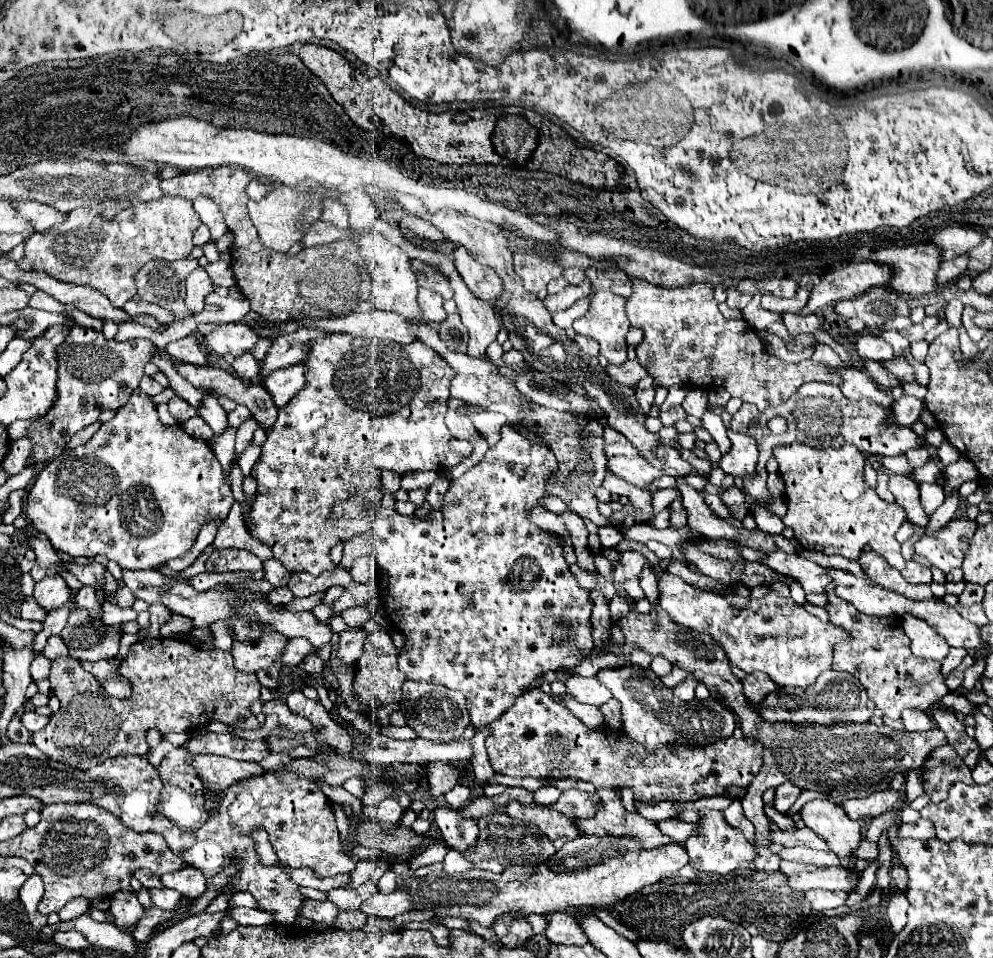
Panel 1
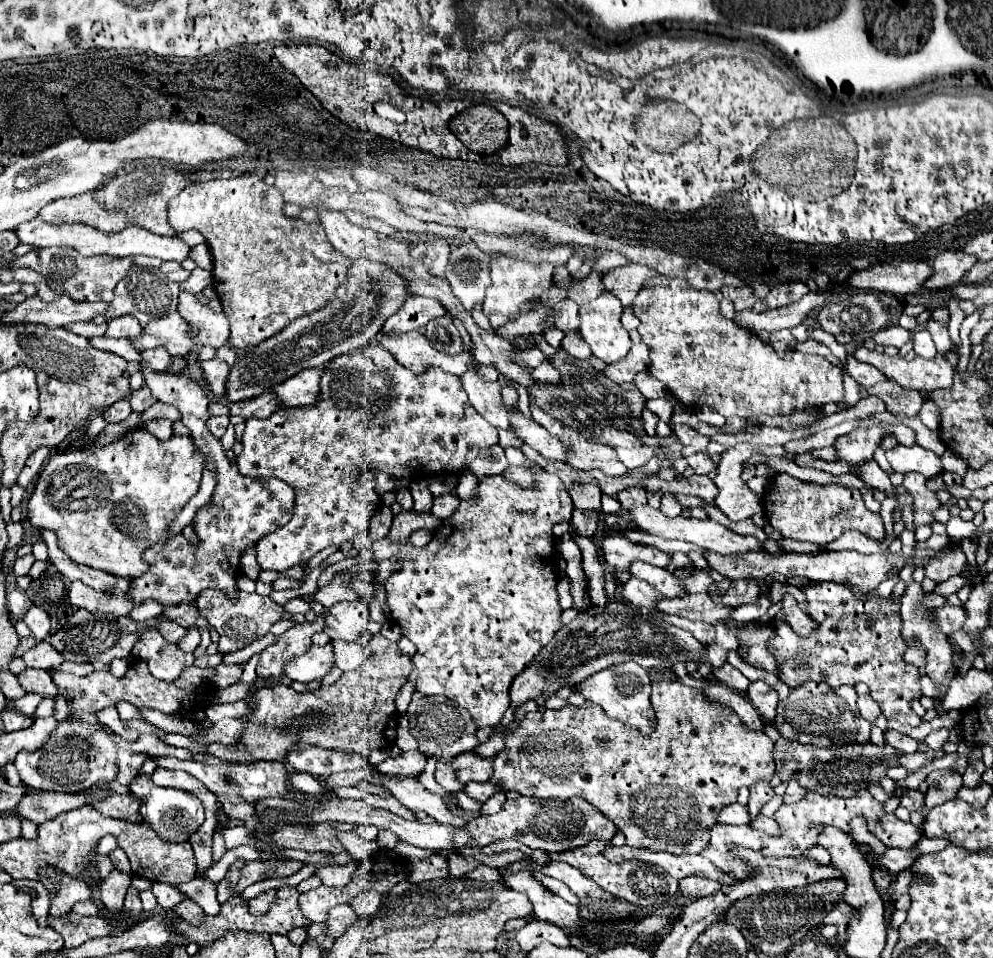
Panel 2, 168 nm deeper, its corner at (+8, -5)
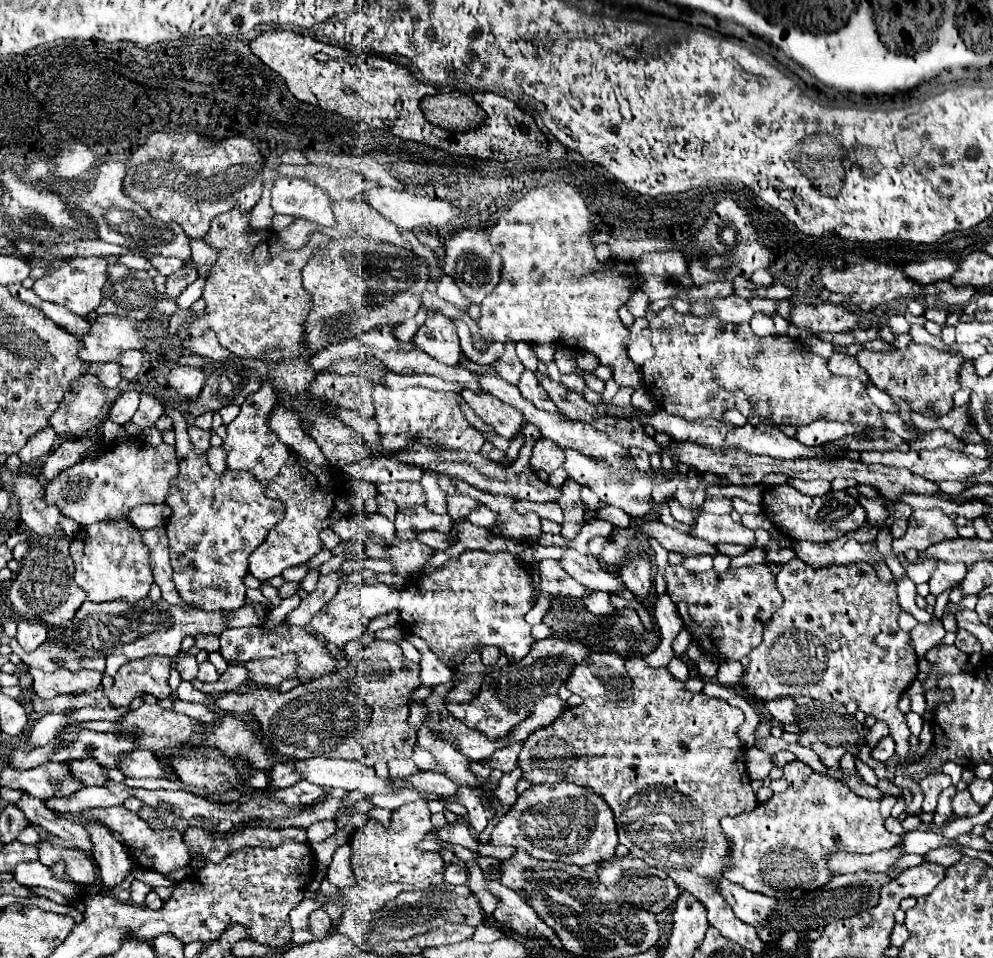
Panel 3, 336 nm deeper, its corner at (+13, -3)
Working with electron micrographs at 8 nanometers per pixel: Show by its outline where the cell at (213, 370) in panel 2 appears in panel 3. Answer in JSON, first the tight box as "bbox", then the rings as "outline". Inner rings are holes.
{"bbox":[168,367,206,399],"outline":[[[174,367],[168,375],[168,385],[180,395],[194,399],[200,393],[200,387],[204,387],[204,379],[206,373],[198,367]]]}

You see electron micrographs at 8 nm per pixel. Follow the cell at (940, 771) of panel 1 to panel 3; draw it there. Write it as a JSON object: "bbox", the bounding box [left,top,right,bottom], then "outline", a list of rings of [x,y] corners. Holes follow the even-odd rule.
{"bbox":[920,773,950,811],"outline":[[[932,773],[932,775],[926,775],[924,779],[920,779],[920,789],[922,789],[922,795],[924,795],[924,811],[934,811],[936,809],[936,803],[938,803],[938,797],[940,793],[950,787],[950,777],[944,775],[944,773]]]}

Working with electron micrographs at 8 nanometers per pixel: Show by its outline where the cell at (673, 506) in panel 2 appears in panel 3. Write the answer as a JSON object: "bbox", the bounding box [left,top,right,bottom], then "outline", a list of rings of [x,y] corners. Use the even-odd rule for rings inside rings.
{"bbox":[668,499,694,527],"outline":[[[672,499],[668,505],[670,505],[670,511],[672,511],[674,519],[678,519],[678,521],[690,525],[690,527],[694,527],[694,515],[688,509],[684,509],[676,499]]]}

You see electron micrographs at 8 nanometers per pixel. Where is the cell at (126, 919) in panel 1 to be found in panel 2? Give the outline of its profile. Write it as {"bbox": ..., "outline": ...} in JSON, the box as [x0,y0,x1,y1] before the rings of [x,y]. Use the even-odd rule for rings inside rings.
{"bbox":[101,871,131,913],"outline":[[[113,871],[101,885],[101,903],[109,913],[119,913],[123,909],[125,893],[131,885],[131,877],[119,871]]]}

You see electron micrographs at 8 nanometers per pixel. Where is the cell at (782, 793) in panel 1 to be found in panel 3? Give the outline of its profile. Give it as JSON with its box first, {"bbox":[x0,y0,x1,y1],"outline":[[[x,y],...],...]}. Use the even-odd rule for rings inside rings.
{"bbox":[784,761,810,787],"outline":[[[792,761],[784,765],[784,777],[790,787],[802,787],[802,783],[810,777],[810,767],[802,761]]]}

